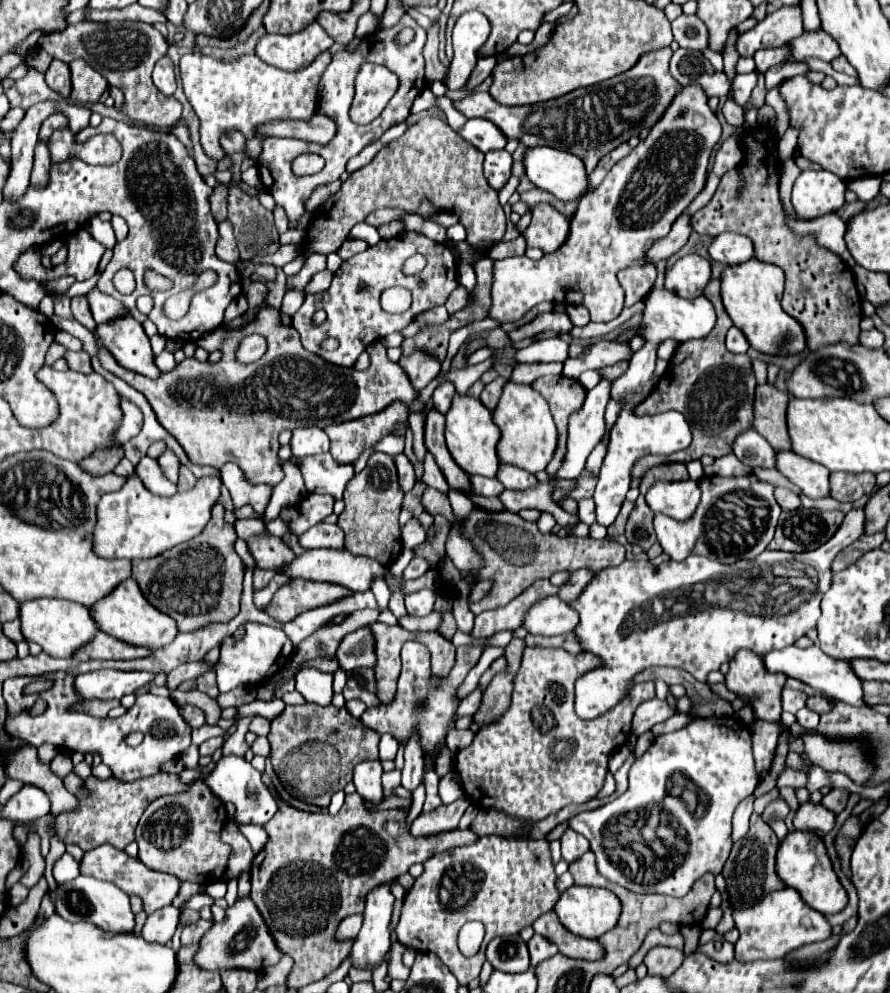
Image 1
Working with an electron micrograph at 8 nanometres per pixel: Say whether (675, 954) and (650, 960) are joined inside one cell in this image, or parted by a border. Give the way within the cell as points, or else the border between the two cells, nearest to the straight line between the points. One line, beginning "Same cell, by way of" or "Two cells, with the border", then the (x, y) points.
Same cell, by way of (662, 952)

